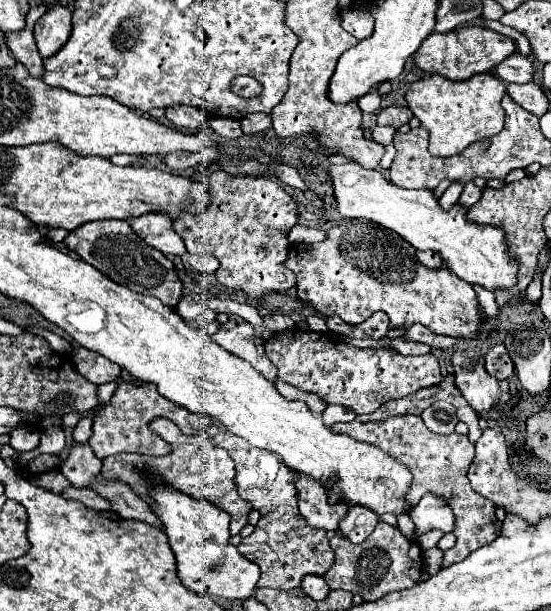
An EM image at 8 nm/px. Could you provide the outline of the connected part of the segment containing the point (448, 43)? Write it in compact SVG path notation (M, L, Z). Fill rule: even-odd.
M460 27L450 33L430 33L420 49L414 53L414 65L426 73L436 73L446 79L468 79L476 73L492 71L496 63L500 63L504 57L512 55L516 51L516 45L510 37L500 35L496 31L484 29L484 27Z

